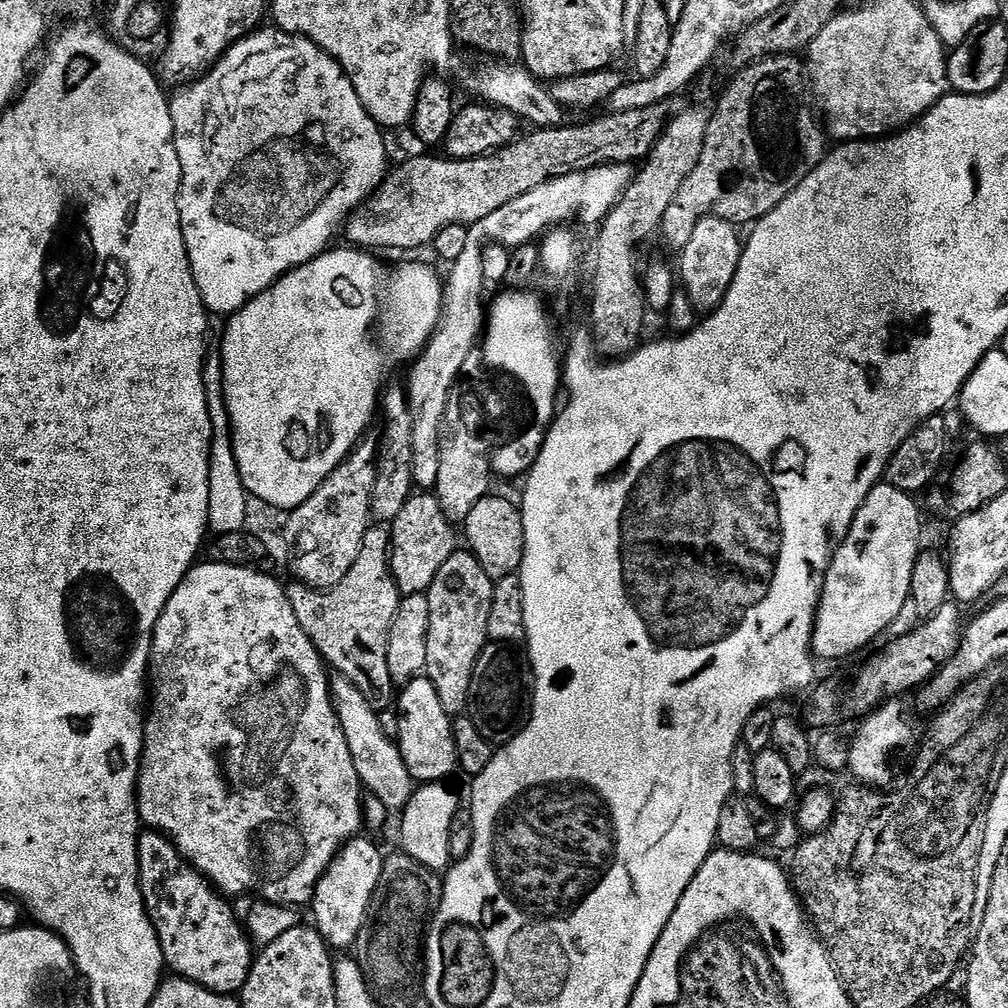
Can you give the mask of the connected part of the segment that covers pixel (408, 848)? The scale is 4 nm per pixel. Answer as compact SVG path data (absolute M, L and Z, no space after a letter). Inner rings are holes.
M424 782L409 798L409 802L399 813L400 844L403 855L417 860L424 868L437 874L443 873L453 863L451 854L451 826L454 816L462 807L456 792L444 782Z

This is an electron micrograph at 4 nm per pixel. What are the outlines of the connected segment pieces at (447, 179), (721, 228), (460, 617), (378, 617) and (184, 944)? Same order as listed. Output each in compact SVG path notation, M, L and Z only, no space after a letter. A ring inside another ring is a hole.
M667 103L655 104L654 106L646 106L642 110L622 110L621 112L609 111L608 116L600 116L597 120L588 120L585 124L563 124L556 128L538 128L534 133L526 135L524 138L519 137L517 140L508 144L506 147L500 149L498 153L488 153L487 156L479 156L478 159L460 159L453 160L446 156L442 158L434 158L432 156L416 156L413 160L405 162L401 168L393 167L385 176L384 181L380 183L380 187L377 188L375 194L368 200L367 204L356 209L351 216L348 217L346 223L342 228L342 236L345 236L349 240L349 245L355 246L360 250L376 250L372 248L420 248L423 246L431 245L434 237L437 236L438 231L445 229L448 225L462 225L468 227L480 220L483 220L492 211L498 210L501 206L506 206L506 203L510 202L513 198L518 198L521 194L526 194L528 190L534 189L536 186L540 186L542 182L553 180L556 177L564 177L566 174L581 172L582 170L592 169L596 165L604 164L627 164L635 163L645 159L652 148L655 146L655 142L661 135L665 125L670 119L670 111L668 112L669 105Z
M704 217L703 219L699 220L698 223L696 223L695 227L692 228L692 231L688 236L687 244L685 244L685 246L680 250L680 272L678 268L678 276L679 279L681 276L683 282L683 284L681 284L683 291L685 291L687 297L690 298L691 306L698 314L710 314L716 310L716 308L721 304L722 298L725 296L725 291L729 289L730 282L733 281L734 274L737 273L738 262L740 261L741 254L743 252L743 243L741 237L739 240L737 232L739 232L737 227L729 223L728 220L718 219L716 217Z
M457 550L450 558L446 558L446 566L438 570L434 582L426 593L430 602L430 630L426 638L426 675L438 690L438 698L442 698L442 706L453 718L459 717L469 707L476 663L483 654L484 647L490 643L488 623L493 587L494 581L487 576L478 558L468 550Z
M369 527L368 532L364 535L362 550L358 554L354 566L350 566L350 574L346 574L346 578L342 578L342 582L338 582L327 590L317 590L308 587L303 582L296 582L293 588L287 589L287 593L302 630L306 630L306 634L312 639L320 655L333 669L336 667L341 672L339 675L345 681L352 681L359 687L371 705L381 710L391 700L392 703L394 700L394 681L388 665L388 639L392 623L398 614L402 593L396 587L396 580L392 577L389 533L385 529L383 532L380 528L383 527Z
M141 831L138 862L141 896L160 939L165 965L211 992L239 993L252 969L254 944L245 925L236 921L231 903L181 856L163 832Z

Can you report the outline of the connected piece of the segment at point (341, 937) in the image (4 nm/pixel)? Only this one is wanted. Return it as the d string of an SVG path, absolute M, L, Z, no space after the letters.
M353 838L340 849L332 864L324 871L324 876L316 883L316 891L312 894L310 911L314 926L328 943L329 949L349 948L355 945L368 917L368 909L372 907L372 899L376 897L376 888L382 878L382 870L386 859L370 841L365 838Z

